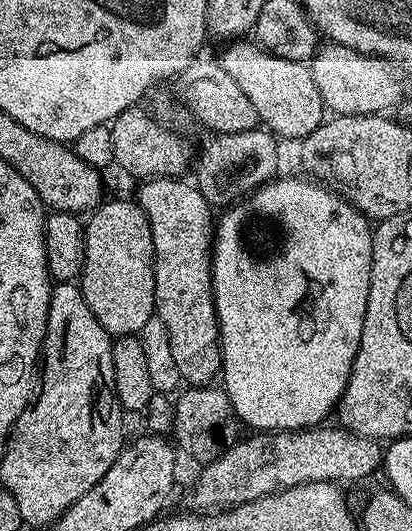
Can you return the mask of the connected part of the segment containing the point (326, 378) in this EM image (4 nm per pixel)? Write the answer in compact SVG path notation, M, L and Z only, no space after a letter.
M278 176L257 186L252 193L240 198L220 214L213 234L213 298L217 308L217 326L221 332L220 384L228 395L235 417L242 426L250 425L253 431L288 431L311 429L322 424L328 413L332 414L341 403L347 387L355 355L361 346L363 319L367 311L367 295L371 287L374 226L350 201L324 183L308 176Z

